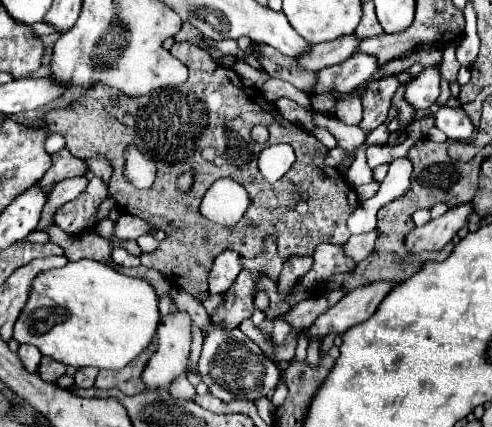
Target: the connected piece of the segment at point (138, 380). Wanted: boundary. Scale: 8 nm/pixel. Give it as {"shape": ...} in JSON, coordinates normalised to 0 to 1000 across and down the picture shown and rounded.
{"shape":[[[313,787],[305,815],[297,815],[297,824],[289,824],[285,834],[276,834],[276,843],[268,843],[256,862],[248,867],[203,867],[199,885],[195,885],[195,909],[240,909],[244,918],[272,927],[280,918],[297,918],[301,904],[289,895],[289,867],[301,852],[309,824],[317,824],[321,796]]]}

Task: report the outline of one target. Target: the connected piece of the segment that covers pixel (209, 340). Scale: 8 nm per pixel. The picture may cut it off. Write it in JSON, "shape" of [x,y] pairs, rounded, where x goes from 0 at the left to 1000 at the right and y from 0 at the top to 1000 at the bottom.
{"shape":[[[370,674],[350,679],[350,698],[362,726],[382,731],[382,740],[390,745],[390,754],[407,768],[419,768],[419,792],[415,792],[415,815],[407,829],[407,848],[402,848],[402,867],[411,881],[411,895],[423,904],[423,913],[447,932],[451,941],[467,941],[467,937],[524,937],[528,927],[545,927],[549,913],[561,909],[569,871],[561,862],[557,848],[549,848],[533,820],[524,815],[520,801],[512,801],[504,787],[496,787],[484,768],[480,773],[459,773],[451,763],[439,763],[427,754],[423,731],[415,726],[415,717],[394,703],[394,693],[386,693],[382,684],[370,684]]]}

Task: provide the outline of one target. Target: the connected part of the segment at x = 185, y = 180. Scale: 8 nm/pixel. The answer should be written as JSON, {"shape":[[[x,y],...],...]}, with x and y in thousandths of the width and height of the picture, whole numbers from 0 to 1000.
{"shape":[[[370,403],[362,417],[358,417],[358,440],[366,445],[366,450],[382,450],[386,440],[390,440],[390,431],[394,431],[394,403]]]}

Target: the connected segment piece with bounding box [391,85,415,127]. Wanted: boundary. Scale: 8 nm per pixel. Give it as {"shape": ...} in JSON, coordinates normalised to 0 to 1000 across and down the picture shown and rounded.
{"shape":[[[815,199],[797,230],[795,248],[809,258],[805,276],[811,281],[813,290],[817,290],[821,297],[827,297],[843,283],[841,253],[819,230],[821,215],[823,201]]]}

